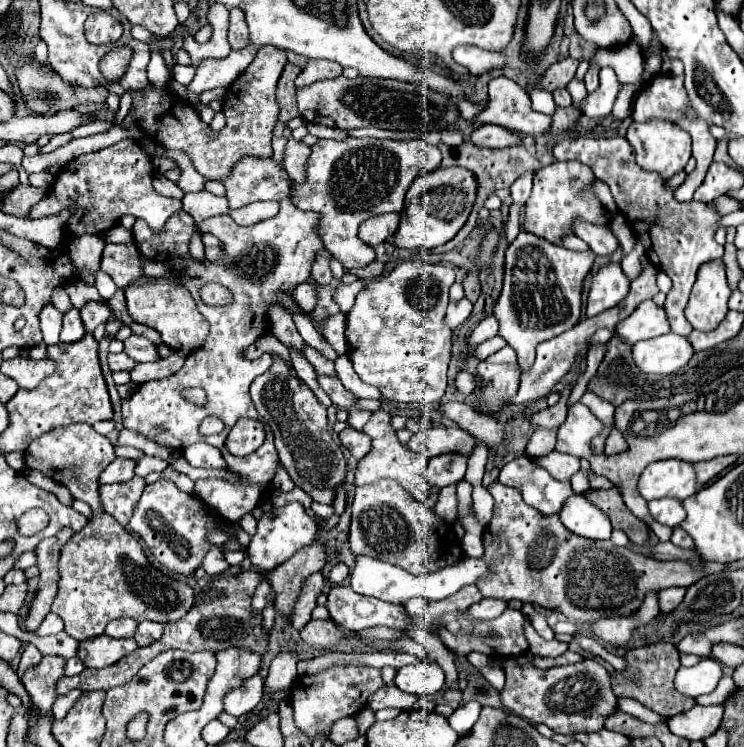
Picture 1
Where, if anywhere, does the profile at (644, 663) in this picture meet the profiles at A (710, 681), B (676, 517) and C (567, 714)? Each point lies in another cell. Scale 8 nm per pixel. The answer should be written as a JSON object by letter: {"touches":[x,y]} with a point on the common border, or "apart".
{"A":{"touches":[677,689]},"B":"apart","C":{"touches":[611,687]}}

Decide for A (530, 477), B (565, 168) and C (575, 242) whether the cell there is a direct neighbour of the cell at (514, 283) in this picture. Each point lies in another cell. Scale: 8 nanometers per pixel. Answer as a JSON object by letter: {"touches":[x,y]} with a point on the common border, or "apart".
{"A":"apart","B":{"touches":[542,237]},"C":{"touches":[574,251]}}

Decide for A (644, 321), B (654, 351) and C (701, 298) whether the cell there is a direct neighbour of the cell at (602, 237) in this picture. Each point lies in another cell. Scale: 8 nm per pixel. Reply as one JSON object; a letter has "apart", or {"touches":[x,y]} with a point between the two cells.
{"A":"apart","B":"apart","C":"apart"}

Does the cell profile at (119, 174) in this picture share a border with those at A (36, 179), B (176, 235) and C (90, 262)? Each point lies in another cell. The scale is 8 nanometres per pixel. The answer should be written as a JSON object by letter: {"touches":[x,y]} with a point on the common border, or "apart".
{"A":{"touches":[53,183]},"B":{"touches":[163,227]},"C":{"touches":[85,233]}}

